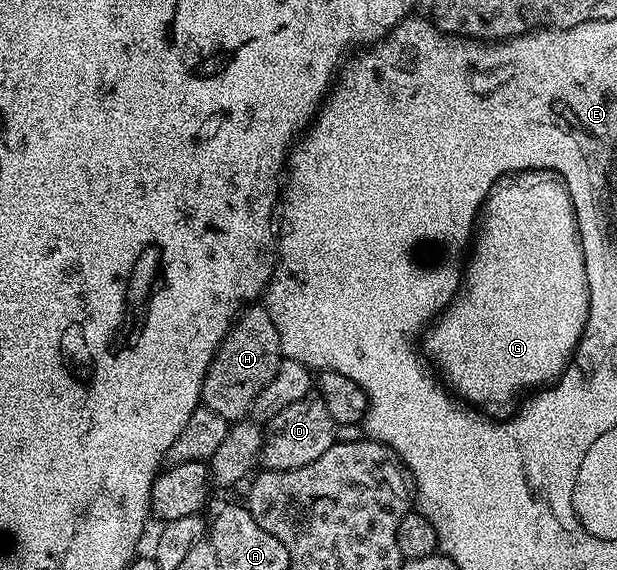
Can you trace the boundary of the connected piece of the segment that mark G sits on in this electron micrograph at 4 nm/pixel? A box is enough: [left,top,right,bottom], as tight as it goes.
[422,173,585,406]

